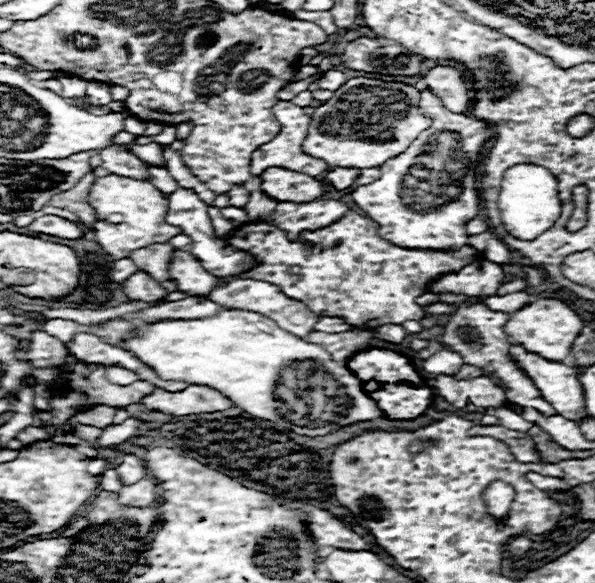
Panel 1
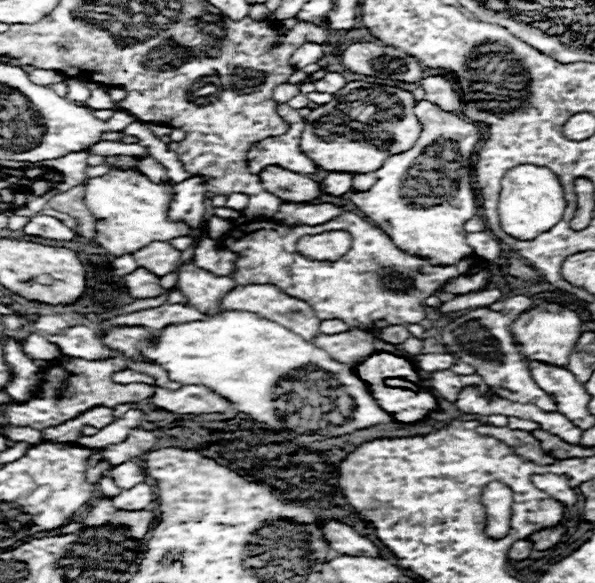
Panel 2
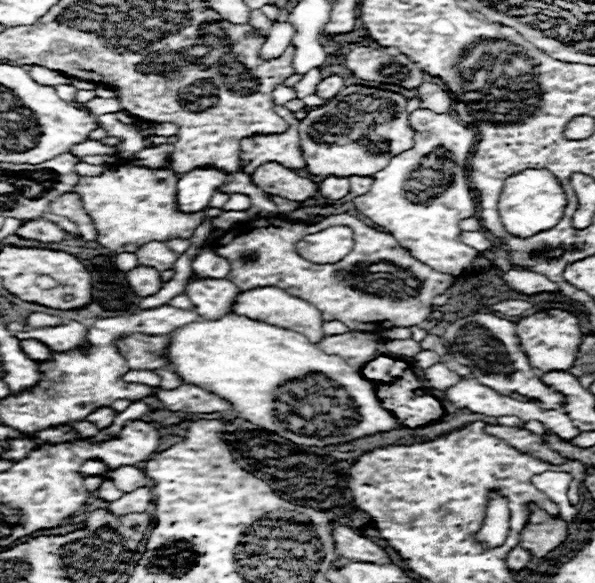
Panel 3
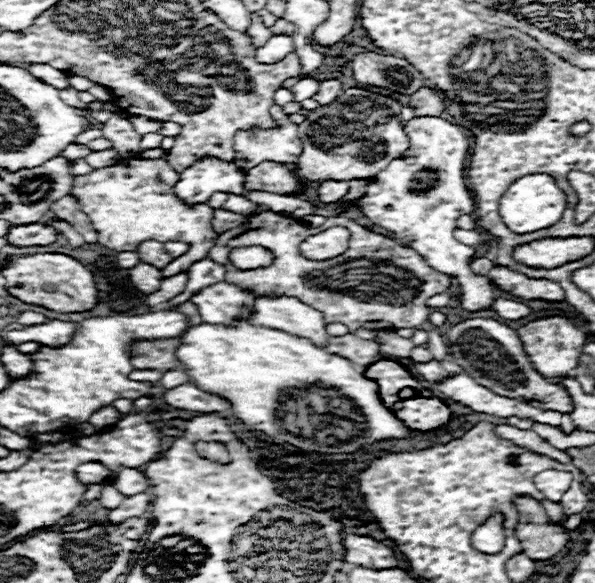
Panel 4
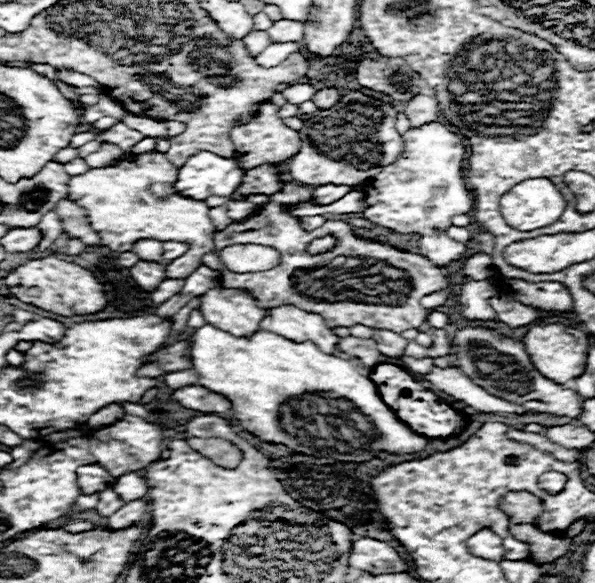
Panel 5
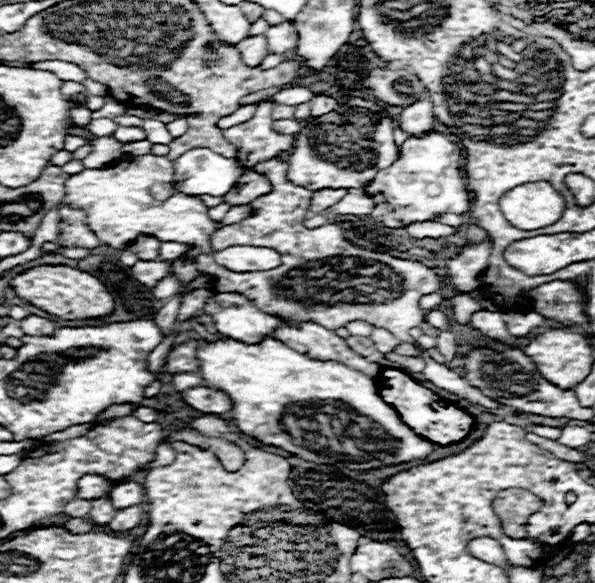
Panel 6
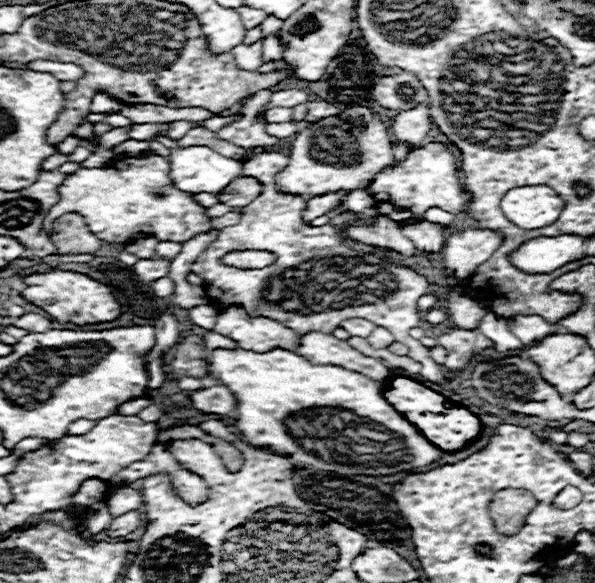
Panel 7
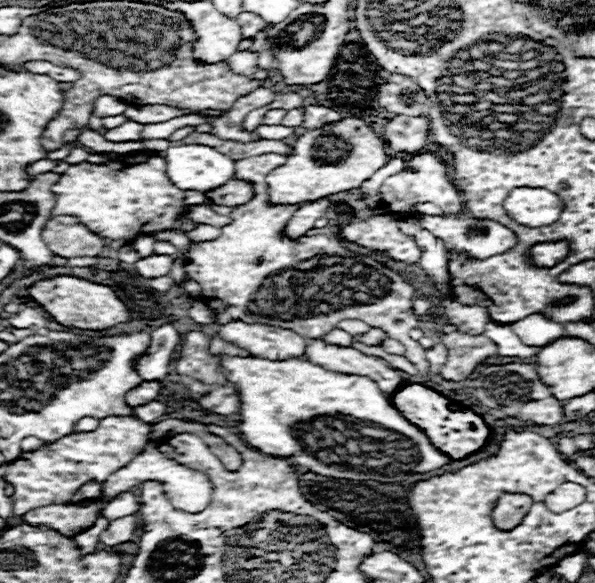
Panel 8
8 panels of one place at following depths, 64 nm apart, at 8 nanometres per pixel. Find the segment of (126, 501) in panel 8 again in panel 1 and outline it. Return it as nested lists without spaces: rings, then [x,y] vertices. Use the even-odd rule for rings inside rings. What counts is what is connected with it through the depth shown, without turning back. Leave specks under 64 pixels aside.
[[[126,454],[122,464],[116,470],[118,470],[118,474],[120,474],[124,484],[134,484],[134,482],[138,482],[140,478],[146,476],[144,462],[138,456],[134,456],[134,454]]]

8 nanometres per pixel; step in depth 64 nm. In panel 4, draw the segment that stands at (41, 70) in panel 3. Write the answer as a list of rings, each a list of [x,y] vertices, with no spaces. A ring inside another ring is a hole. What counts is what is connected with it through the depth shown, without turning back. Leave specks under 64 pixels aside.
[[[20,64],[20,66],[24,66],[23,68],[27,69],[36,78],[55,88],[67,89],[70,87],[67,75],[48,64]]]

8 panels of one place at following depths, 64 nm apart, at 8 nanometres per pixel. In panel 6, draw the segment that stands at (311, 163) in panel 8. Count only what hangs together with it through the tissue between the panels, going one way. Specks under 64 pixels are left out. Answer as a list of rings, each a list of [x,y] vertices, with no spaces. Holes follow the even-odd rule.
[[[354,96],[354,100],[344,106],[344,114],[340,112],[328,112],[324,116],[318,116],[314,120],[310,120],[298,136],[296,136],[296,144],[294,150],[288,158],[288,180],[296,186],[304,186],[308,190],[318,190],[318,188],[364,188],[378,170],[388,168],[388,164],[396,162],[396,158],[400,156],[396,142],[394,142],[394,120],[392,116],[384,110],[380,112],[372,112],[366,108],[366,100]]]

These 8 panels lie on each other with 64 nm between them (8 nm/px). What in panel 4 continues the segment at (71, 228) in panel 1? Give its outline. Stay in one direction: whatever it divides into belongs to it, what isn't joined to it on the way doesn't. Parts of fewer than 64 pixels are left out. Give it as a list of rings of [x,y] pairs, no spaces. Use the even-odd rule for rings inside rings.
[[[24,224],[24,226],[14,226],[8,234],[8,242],[16,244],[16,246],[46,246],[56,242],[58,238],[58,230],[50,224]]]

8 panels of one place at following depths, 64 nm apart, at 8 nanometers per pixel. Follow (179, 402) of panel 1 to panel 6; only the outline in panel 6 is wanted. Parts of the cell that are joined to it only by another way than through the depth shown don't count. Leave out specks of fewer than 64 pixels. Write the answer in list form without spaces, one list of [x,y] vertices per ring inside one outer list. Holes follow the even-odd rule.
[[[196,386],[196,388],[188,388],[184,392],[180,392],[180,398],[192,406],[198,412],[204,414],[224,414],[232,410],[232,400],[214,388],[206,388],[206,386]]]

